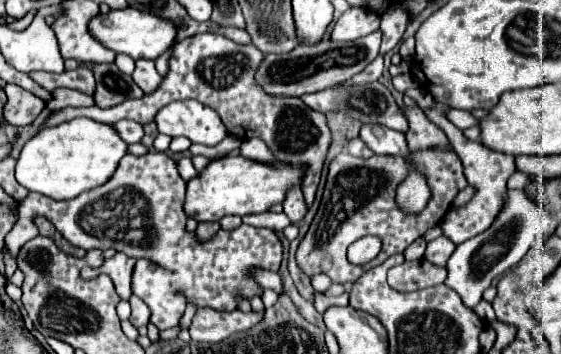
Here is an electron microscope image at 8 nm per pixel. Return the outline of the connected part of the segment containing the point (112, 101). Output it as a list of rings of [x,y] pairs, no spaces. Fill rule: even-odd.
[[[68,58],[64,62],[68,70],[76,68],[90,68],[96,78],[96,94],[94,100],[100,108],[112,108],[118,106],[130,98],[142,98],[144,92],[140,86],[132,80],[132,76],[122,74],[116,64],[92,64],[92,62],[74,62],[74,58]]]

